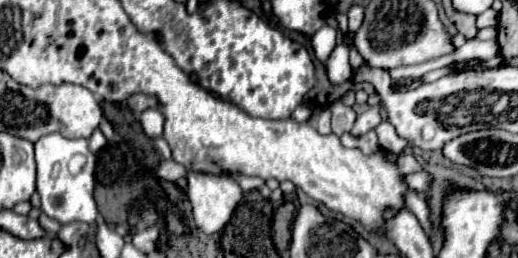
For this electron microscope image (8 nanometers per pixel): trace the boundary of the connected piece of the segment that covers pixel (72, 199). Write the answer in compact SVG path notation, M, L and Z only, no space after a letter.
M51 132L35 142L35 162L37 162L37 192L41 196L41 210L61 224L77 220L85 222L91 226L91 234L95 236L95 218L97 218L97 206L93 200L95 156L87 148L87 140L85 138L69 140L59 136L59 132Z

